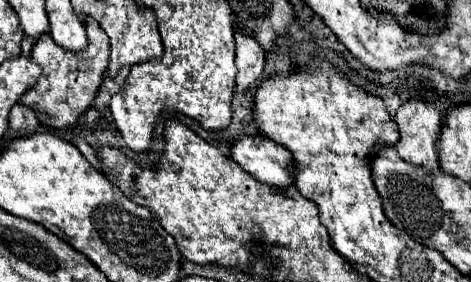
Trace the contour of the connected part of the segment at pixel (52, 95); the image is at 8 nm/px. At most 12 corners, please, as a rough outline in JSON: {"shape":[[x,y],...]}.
{"shape":[[84,20],[88,46],[32,48],[42,68],[20,102],[46,128],[74,126],[108,68],[108,36]]}

